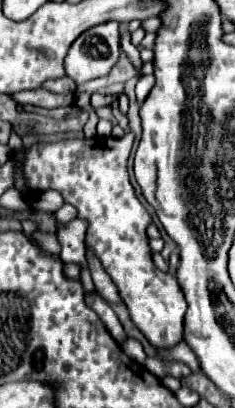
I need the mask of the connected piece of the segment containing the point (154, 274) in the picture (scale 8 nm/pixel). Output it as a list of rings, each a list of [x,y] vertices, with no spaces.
[[[129,132],[123,138],[95,136],[91,140],[83,138],[55,144],[35,144],[25,152],[27,188],[31,196],[37,196],[47,188],[59,190],[65,202],[77,206],[79,218],[89,220],[85,238],[87,246],[95,250],[95,256],[101,260],[105,272],[117,284],[119,294],[129,308],[131,320],[157,352],[154,357],[147,357],[144,367],[159,380],[165,376],[185,378],[191,374],[187,364],[167,362],[159,355],[159,350],[169,350],[183,340],[187,302],[175,274],[161,272],[151,260],[145,232],[151,216],[137,200],[127,174],[127,158],[134,139],[134,134]]]

